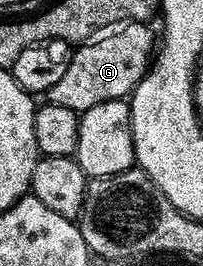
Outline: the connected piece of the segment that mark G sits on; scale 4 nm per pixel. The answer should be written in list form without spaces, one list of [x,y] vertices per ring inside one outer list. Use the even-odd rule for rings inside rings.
[[[125,21],[119,28],[77,45],[66,73],[46,92],[47,101],[83,112],[106,100],[127,99],[146,76],[158,46],[157,35],[152,35],[150,27],[148,22]]]

